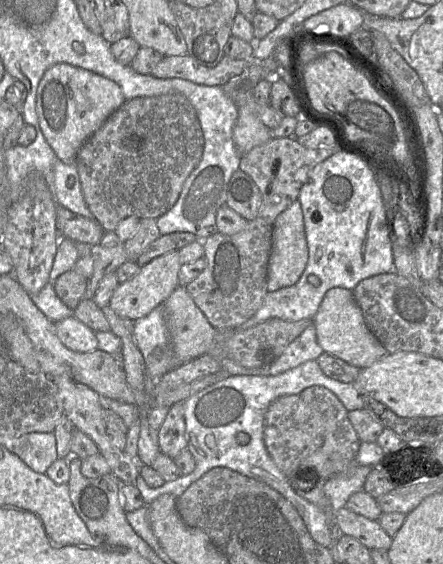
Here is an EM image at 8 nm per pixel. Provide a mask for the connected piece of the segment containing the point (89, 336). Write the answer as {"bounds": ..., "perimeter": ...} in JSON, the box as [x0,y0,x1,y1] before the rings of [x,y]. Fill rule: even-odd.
{"bounds":[55,316,98,352],"perimeter":[[[73,316],[55,322],[58,338],[70,350],[91,352],[98,349],[95,332]]]}

